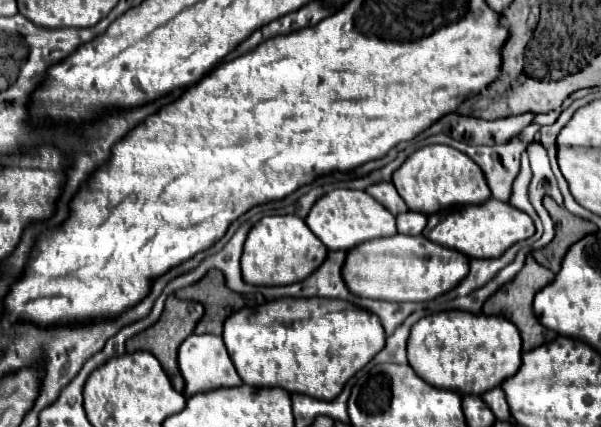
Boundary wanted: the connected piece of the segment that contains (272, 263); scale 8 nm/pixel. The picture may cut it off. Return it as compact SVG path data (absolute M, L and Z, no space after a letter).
M273 215L263 217L253 225L247 235L243 257L241 257L241 271L247 283L251 285L291 285L303 281L325 261L329 251L321 241L311 233L305 221L297 215Z

